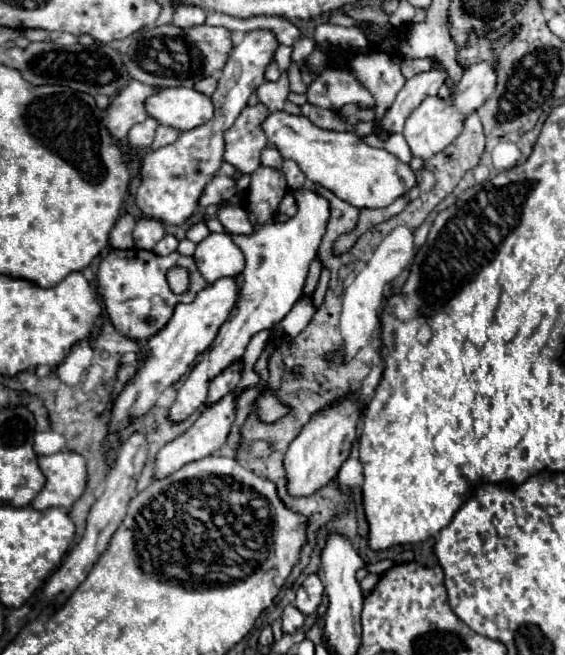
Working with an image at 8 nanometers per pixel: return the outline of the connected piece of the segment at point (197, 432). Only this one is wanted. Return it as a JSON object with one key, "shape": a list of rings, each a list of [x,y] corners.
{"shape":[[[227,394],[223,400],[219,400],[219,404],[205,406],[201,416],[197,418],[197,422],[187,432],[183,432],[179,438],[165,444],[157,452],[155,466],[153,466],[153,478],[163,480],[163,478],[171,476],[173,472],[177,472],[179,468],[183,468],[185,464],[197,462],[197,460],[213,454],[213,452],[219,452],[227,442],[227,434],[229,434],[233,422],[235,422],[235,396],[233,394]]]}

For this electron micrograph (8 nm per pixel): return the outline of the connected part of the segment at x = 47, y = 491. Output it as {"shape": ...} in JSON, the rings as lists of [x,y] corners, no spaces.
{"shape":[[[63,450],[51,456],[39,456],[39,468],[47,478],[43,490],[35,496],[31,506],[35,510],[45,508],[69,508],[85,490],[87,468],[85,458],[77,452]]]}

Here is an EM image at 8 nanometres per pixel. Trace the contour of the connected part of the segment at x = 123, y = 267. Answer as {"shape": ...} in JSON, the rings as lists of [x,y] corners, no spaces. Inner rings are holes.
{"shape":[[[111,250],[99,266],[97,272],[97,282],[99,282],[99,292],[103,296],[107,314],[113,322],[113,326],[127,338],[131,340],[147,340],[153,334],[157,334],[171,318],[173,308],[179,302],[189,304],[195,300],[197,292],[207,286],[205,278],[199,274],[195,260],[191,256],[183,256],[179,252],[173,252],[169,256],[157,256],[147,250]],[[173,266],[183,266],[189,268],[191,272],[191,288],[187,294],[173,294],[169,284],[167,284],[167,270]],[[159,298],[159,300],[153,300]]]}

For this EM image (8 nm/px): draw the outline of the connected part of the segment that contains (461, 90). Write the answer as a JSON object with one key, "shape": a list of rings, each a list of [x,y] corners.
{"shape":[[[471,64],[461,82],[457,84],[453,96],[441,100],[437,96],[429,96],[421,102],[419,108],[413,110],[413,114],[407,118],[405,122],[405,140],[411,148],[413,156],[419,156],[423,160],[429,160],[431,156],[439,154],[441,150],[445,150],[461,132],[465,118],[475,112],[495,90],[495,70],[491,64]]]}

